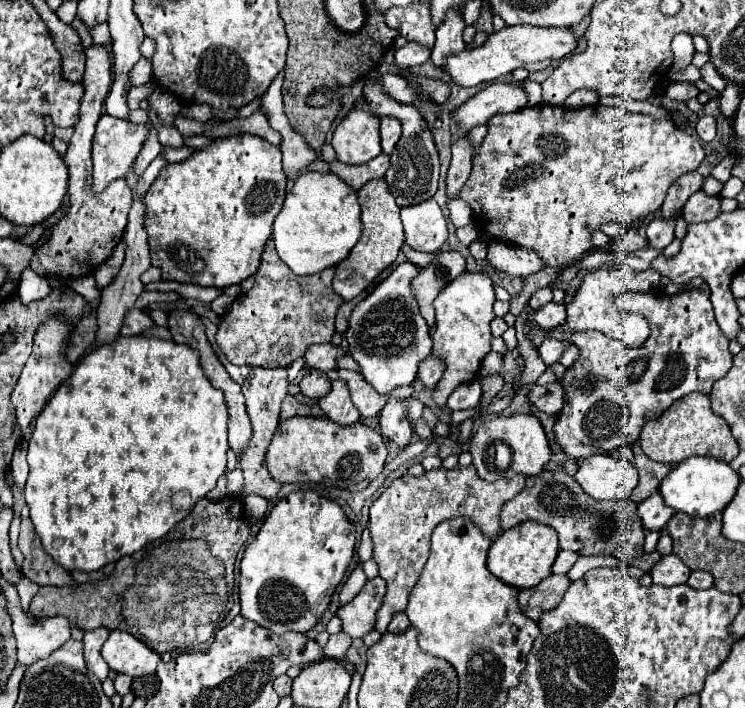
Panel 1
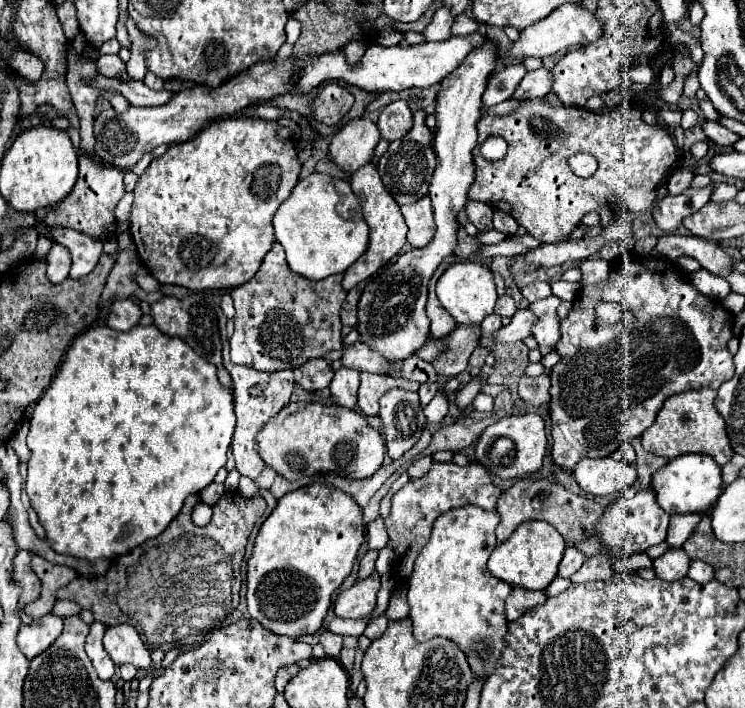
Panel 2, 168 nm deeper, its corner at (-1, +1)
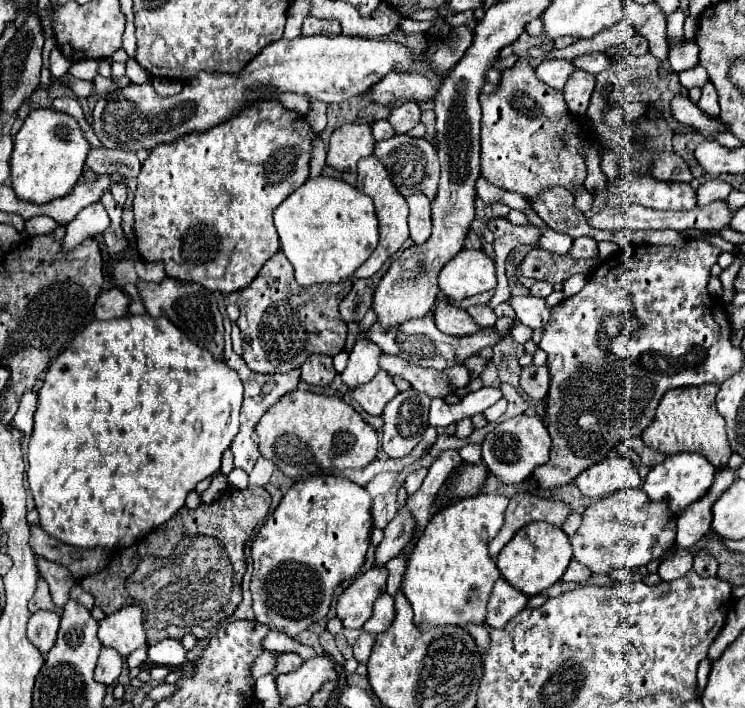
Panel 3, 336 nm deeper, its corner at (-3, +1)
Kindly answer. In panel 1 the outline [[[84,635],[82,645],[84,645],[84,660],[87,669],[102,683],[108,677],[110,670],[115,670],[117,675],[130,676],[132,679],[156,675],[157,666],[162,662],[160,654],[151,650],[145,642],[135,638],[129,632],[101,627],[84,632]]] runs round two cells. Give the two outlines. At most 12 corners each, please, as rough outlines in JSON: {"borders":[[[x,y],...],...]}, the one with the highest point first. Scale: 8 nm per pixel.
{"borders":[[[101,627],[84,632],[84,660],[87,669],[102,683],[109,665],[102,647],[110,630]],[[110,630],[102,657],[132,679],[156,675],[160,654],[121,630]]]}

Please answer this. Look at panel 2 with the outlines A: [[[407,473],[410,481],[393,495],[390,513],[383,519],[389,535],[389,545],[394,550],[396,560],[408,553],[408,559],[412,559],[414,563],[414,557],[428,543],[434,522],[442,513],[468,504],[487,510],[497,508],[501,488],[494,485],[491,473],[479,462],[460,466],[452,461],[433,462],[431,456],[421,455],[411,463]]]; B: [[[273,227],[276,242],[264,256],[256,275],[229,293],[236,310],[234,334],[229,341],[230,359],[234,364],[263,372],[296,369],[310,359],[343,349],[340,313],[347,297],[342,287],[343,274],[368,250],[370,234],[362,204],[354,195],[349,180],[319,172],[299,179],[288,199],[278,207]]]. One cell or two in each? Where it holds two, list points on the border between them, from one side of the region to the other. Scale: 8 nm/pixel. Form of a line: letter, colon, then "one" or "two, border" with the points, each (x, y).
A: two, border (432, 461), (430, 468), (425, 474), (410, 479)
B: two, border (276, 242), (282, 247), (287, 265), (306, 279), (319, 280), (334, 273), (342, 274)

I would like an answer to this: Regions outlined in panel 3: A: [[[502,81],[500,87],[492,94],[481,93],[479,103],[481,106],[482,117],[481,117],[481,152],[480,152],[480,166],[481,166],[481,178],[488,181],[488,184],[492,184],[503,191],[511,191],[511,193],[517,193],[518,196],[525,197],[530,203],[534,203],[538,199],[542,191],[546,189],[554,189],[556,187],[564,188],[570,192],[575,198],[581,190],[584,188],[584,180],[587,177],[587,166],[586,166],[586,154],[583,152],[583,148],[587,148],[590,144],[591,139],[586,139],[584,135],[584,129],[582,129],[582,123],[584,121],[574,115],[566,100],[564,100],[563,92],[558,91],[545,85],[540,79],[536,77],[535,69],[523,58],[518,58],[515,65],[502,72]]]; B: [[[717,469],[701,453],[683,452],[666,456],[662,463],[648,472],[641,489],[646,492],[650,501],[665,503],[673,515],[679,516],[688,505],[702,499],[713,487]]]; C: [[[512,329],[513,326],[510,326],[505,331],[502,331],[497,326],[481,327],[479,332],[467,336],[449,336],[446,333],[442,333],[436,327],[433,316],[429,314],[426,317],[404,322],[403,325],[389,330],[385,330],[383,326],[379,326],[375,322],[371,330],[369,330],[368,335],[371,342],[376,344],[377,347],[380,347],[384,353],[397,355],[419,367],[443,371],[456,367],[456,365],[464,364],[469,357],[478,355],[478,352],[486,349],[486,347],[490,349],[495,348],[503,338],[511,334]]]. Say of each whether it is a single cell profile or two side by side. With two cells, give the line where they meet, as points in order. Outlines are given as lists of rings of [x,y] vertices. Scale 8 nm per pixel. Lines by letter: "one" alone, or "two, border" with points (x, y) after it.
A: one
B: one
C: one

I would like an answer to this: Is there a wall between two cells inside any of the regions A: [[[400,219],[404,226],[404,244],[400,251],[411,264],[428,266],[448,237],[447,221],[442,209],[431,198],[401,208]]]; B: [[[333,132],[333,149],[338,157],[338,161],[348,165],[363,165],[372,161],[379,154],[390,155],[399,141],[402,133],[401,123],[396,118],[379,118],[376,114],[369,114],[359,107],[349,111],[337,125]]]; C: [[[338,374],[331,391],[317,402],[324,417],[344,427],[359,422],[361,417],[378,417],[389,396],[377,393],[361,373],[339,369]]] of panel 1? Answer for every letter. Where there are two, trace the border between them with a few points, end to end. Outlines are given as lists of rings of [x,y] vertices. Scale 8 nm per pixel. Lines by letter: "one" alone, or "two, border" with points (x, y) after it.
A: two, border (404, 243), (407, 243), (415, 250), (434, 254)
B: two, border (380, 119), (379, 144), (382, 153)
C: two, border (339, 379), (345, 382), (352, 404), (362, 416)

